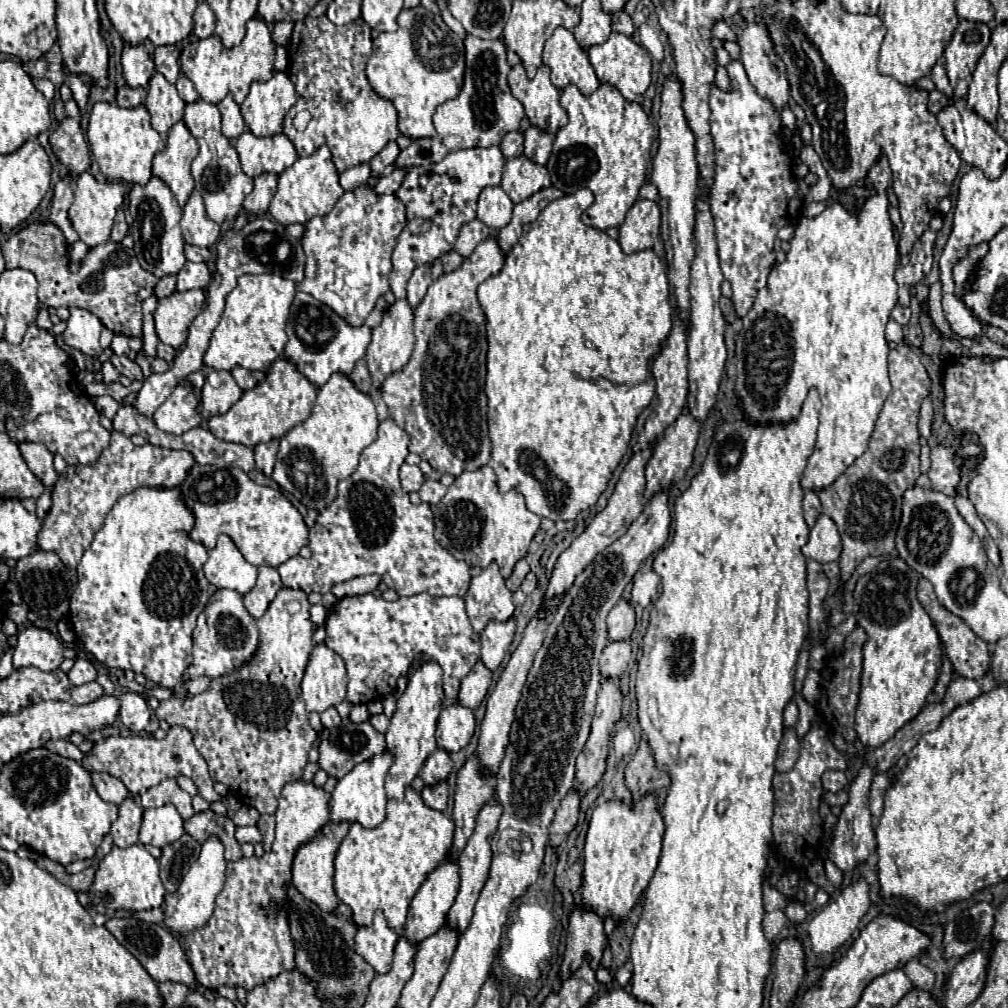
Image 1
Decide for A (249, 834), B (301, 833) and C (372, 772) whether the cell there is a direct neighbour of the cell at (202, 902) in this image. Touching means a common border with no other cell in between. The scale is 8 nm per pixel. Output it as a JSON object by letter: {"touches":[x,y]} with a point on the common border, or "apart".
{"A":"apart","B":{"touches":[214,903]},"C":"apart"}

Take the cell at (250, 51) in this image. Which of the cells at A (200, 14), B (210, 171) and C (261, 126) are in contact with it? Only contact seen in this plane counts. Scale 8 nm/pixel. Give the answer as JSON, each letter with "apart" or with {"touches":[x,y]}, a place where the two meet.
{"A":{"touches":[203,38]},"B":{"touches":[208,101]},"C":{"touches":[253,82]}}

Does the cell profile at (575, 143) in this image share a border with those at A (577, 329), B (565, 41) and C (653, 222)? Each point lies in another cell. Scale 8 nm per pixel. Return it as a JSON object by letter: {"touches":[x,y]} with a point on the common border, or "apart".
{"A":{"touches":[587,208]},"B":{"touches":[580,90]},"C":{"touches":[626,212]}}

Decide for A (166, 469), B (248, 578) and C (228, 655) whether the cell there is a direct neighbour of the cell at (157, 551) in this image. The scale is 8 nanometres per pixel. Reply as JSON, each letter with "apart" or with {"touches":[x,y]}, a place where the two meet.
{"A":{"touches":[112,508]},"B":{"touches":[203,568]},"C":{"touches":[191,639]}}

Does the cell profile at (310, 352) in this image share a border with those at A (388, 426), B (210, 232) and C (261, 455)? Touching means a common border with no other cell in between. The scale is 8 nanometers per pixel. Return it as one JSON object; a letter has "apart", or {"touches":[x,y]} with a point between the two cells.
{"A":"apart","B":"apart","C":"apart"}

